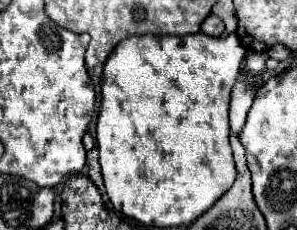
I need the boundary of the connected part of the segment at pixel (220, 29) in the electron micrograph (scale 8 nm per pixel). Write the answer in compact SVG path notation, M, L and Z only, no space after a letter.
M209 16L203 24L201 24L201 32L207 36L221 36L225 32L225 24L219 16Z

